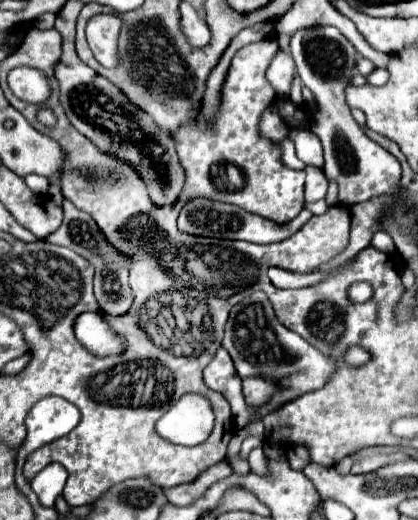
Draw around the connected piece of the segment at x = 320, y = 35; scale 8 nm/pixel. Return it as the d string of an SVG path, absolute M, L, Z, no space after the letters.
M301 28L291 36L291 56L295 60L297 74L301 76L303 86L313 92L319 104L319 112L311 118L309 130L317 134L323 144L323 172L327 180L335 180L339 186L337 202L341 206L351 206L377 194L395 192L401 176L397 158L365 136L361 126L351 118L349 108L343 100L343 92L349 86L349 78L355 70L357 60L357 52L355 48L351 48L351 42L337 28Z

